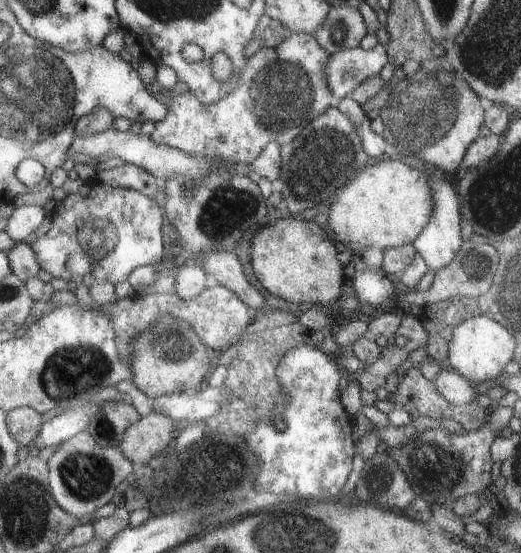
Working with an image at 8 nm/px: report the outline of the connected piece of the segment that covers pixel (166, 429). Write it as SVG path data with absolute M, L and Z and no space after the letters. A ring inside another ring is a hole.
M151 410L148 415L140 416L136 423L126 427L118 449L134 465L146 465L152 457L171 446L175 437L175 426L164 413Z

